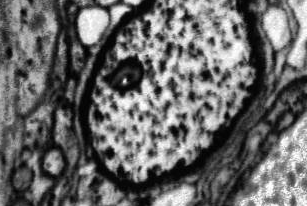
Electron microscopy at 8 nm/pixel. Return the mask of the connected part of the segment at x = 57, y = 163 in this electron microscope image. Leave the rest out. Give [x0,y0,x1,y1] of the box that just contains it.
[43,146,65,178]

